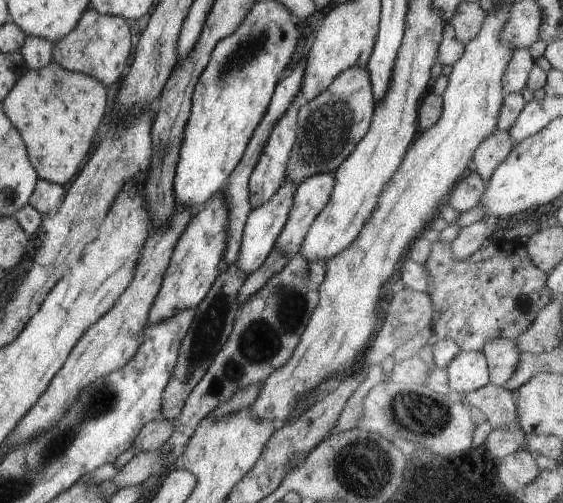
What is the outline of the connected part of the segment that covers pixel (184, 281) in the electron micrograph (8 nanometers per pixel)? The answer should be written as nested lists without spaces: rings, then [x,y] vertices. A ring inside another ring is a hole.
[[[308,44],[304,49],[302,59],[298,61],[292,73],[286,79],[279,81],[266,115],[262,117],[260,125],[256,127],[244,156],[240,159],[236,169],[232,171],[227,183],[202,209],[196,211],[186,225],[184,233],[176,241],[176,247],[170,257],[168,270],[164,275],[158,297],[150,309],[148,326],[160,323],[164,319],[172,319],[178,311],[195,309],[202,299],[206,298],[210,287],[214,285],[220,273],[226,267],[230,267],[232,263],[236,263],[246,221],[253,210],[249,203],[250,175],[262,155],[263,148],[266,147],[266,141],[270,139],[271,132],[274,131],[275,124],[286,115],[286,111],[290,111],[290,107],[296,99],[301,99],[300,89],[302,89],[304,71],[306,71],[306,57],[308,57]]]

